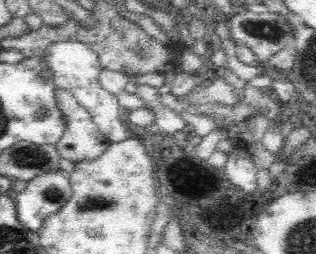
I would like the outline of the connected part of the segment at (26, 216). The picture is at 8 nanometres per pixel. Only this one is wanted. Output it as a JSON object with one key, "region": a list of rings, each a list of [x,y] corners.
{"region":[[[46,172],[28,182],[26,188],[16,194],[16,211],[22,227],[38,233],[46,218],[58,214],[72,196],[68,175],[61,172]]]}

